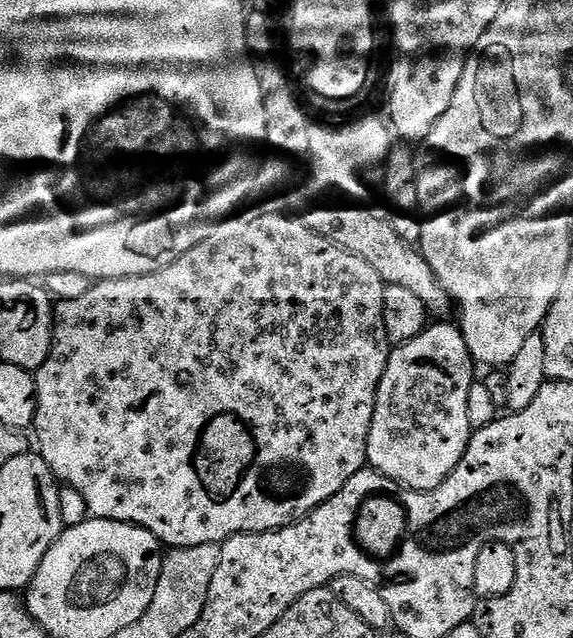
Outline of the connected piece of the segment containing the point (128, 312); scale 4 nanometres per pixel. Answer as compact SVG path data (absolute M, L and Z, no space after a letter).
M283 213L259 215L256 221L251 221L240 229L231 229L224 237L208 236L206 241L193 247L184 257L178 257L172 265L161 271L140 277L122 277L116 281L95 281L91 290L81 299L61 301L55 305L55 326L49 359L45 359L43 366L33 373L37 403L33 441L35 445L39 444L37 452L45 459L45 463L49 463L49 467L55 473L55 480L66 488L77 491L78 495L85 499L87 512L94 520L139 525L171 549L219 545L238 533L268 533L274 529L284 529L286 525L291 525L302 517L310 517L314 509L333 499L333 495L337 495L337 491L341 491L341 487L345 487L345 483L349 483L349 479L353 479L353 475L357 475L357 471L361 471L367 465L367 440L369 427L373 423L373 407L377 403L377 387L381 383L381 375L385 375L387 360L393 348L391 342L387 340L385 331L385 286L381 275L377 275L377 271L373 271L373 267L369 267L365 259L357 259L344 249L330 245L325 239L308 231L302 220L295 218L294 221L287 216Z

